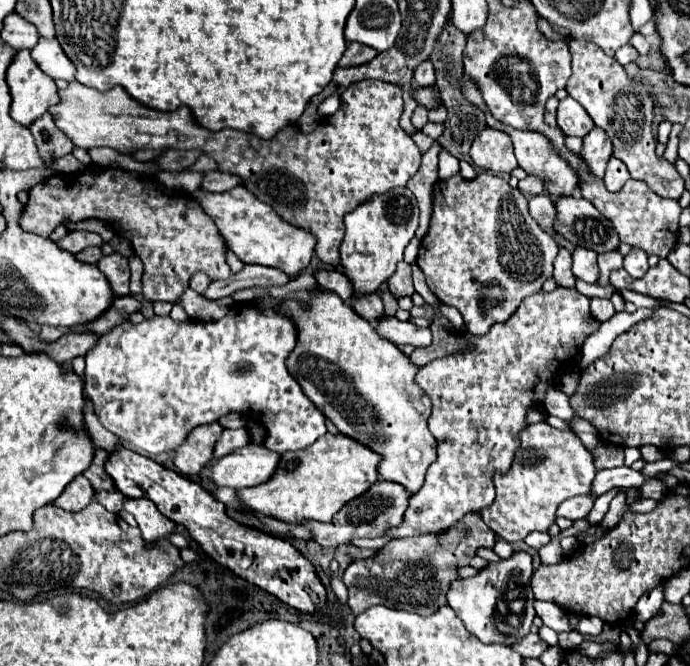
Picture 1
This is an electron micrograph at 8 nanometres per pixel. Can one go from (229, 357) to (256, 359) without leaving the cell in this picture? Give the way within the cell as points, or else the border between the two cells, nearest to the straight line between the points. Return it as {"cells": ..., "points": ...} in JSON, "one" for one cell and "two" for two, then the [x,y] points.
{"cells":"one","points":[[243,357]]}

